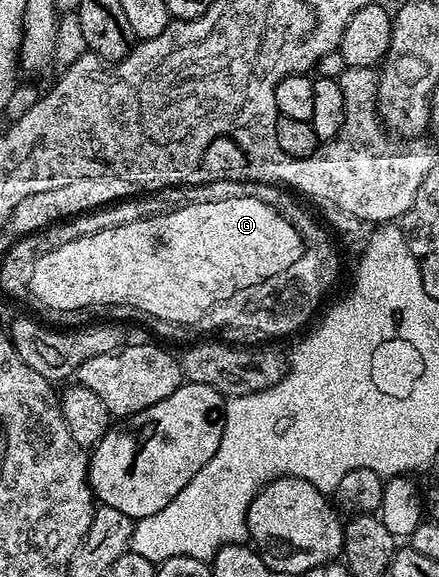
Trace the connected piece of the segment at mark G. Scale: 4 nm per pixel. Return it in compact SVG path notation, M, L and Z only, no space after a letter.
M228 196L225 200L204 200L201 204L185 204L184 202L160 216L150 216L145 220L132 222L130 225L101 230L93 236L77 238L48 254L43 254L38 258L38 262L34 263L29 290L32 300L41 300L46 307L53 308L56 312L76 312L79 308L89 310L96 304L130 303L134 307L146 310L156 322L165 320L168 324L183 326L188 320L196 320L196 316L200 316L200 312L204 312L204 308L213 304L215 299L237 293L238 290L245 289L247 285L253 284L258 279L280 271L280 268L284 268L284 264L296 260L296 252L300 252L300 240L296 240L296 232L292 232L292 228L288 228L288 224L284 224L284 220L280 220L276 212L272 212L272 202L267 199L259 200L256 196Z

